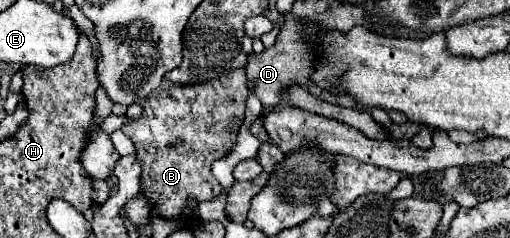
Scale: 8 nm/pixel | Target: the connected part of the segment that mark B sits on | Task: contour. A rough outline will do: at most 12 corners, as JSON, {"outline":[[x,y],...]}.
{"outline":[[244,68],[160,90],[120,130],[142,166],[150,218],[220,194]]}

